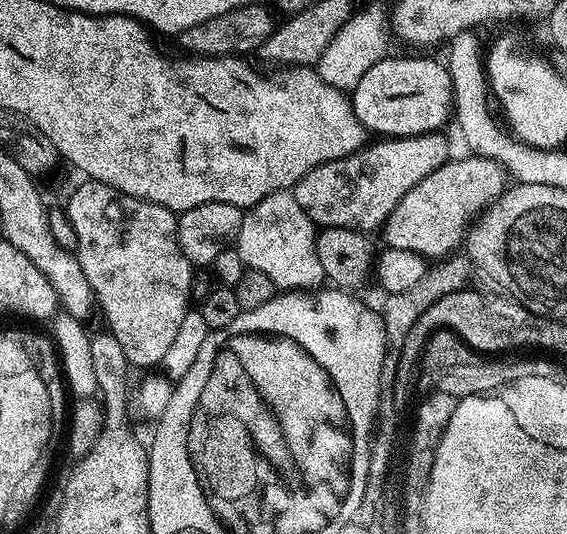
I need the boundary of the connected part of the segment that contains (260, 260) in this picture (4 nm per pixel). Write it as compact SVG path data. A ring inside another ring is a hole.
M292 192L272 193L253 206L252 216L262 217L262 225L253 225L253 217L246 215L239 231L235 248L246 266L271 278L281 291L313 291L325 281L323 263L317 254L318 226L299 207ZM318 284L318 285L317 285Z

